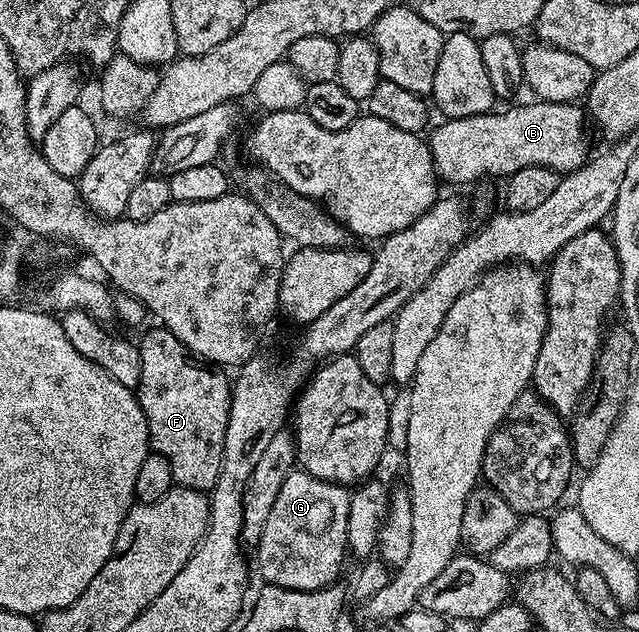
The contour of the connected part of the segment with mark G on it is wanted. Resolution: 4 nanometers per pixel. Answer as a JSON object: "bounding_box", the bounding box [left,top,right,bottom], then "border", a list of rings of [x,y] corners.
{"bounding_box":[256,470,350,592],"border":[[[295,470],[284,478],[284,486],[280,486],[280,494],[276,494],[276,502],[272,502],[272,511],[268,513],[268,522],[264,522],[264,530],[260,534],[256,551],[258,551],[258,572],[267,584],[284,586],[288,590],[311,592],[327,588],[339,579],[338,571],[346,560],[348,553],[348,514],[350,513],[349,487],[333,484],[327,480],[316,478],[312,474]]]}

